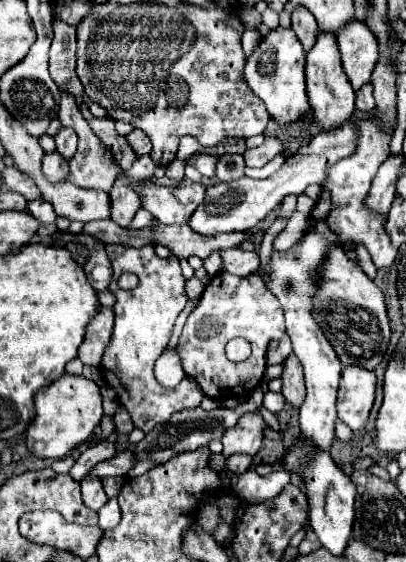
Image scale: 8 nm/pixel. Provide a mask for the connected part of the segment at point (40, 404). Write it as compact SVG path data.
M64 373L56 383L40 389L34 397L36 415L26 429L24 443L28 451L36 457L52 457L62 459L74 447L88 441L94 427L100 423L102 417L102 397L100 389L94 381L86 379L84 375L68 375Z

